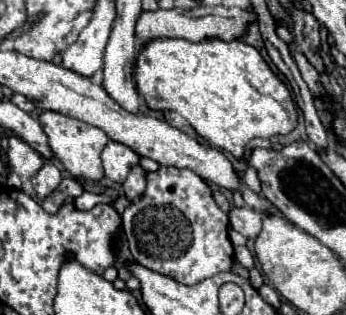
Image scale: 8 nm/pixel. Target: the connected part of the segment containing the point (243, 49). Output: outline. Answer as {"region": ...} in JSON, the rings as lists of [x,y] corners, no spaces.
{"region":[[[155,38],[137,52],[133,80],[139,96],[143,96],[145,104],[151,110],[179,112],[195,128],[195,132],[201,138],[205,138],[213,148],[225,150],[237,160],[243,160],[243,150],[251,138],[271,138],[277,134],[289,134],[297,126],[297,106],[289,90],[271,72],[263,56],[243,40],[189,42],[179,38]]]}

